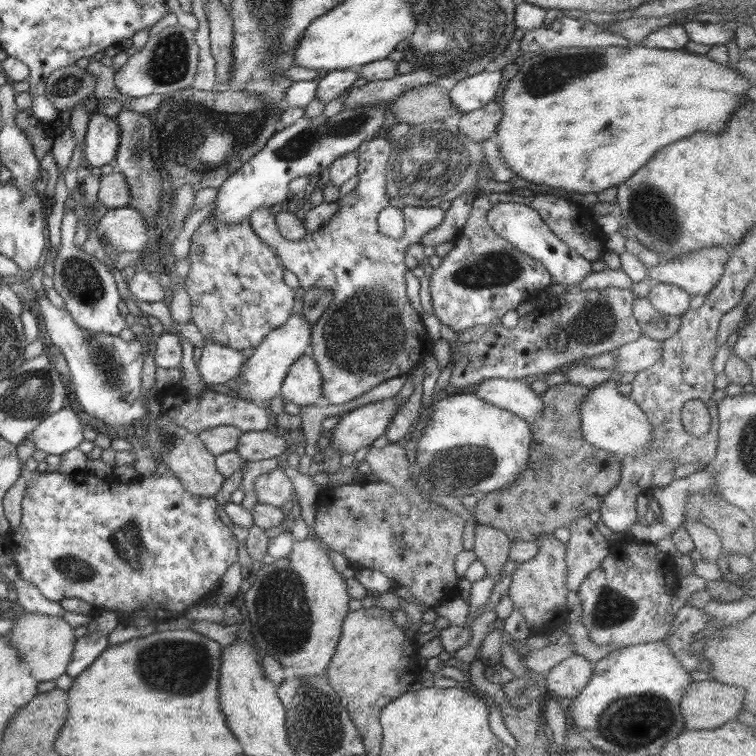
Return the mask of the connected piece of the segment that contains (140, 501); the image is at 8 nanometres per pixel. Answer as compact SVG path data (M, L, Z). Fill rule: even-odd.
M156 462L156 470L147 478L137 478L133 482L107 484L103 479L96 478L93 474L61 474L60 472L32 473L26 483L26 488L20 502L21 520L19 526L11 534L12 559L18 568L20 577L31 583L37 590L51 602L59 602L63 598L78 598L93 607L105 608L116 615L131 614L131 620L136 618L173 618L174 614L182 615L192 605L198 604L206 598L209 591L213 592L220 584L225 569L229 568L237 559L237 537L232 530L225 526L217 514L218 504L212 498L205 498L189 494L182 489L173 473L160 462Z

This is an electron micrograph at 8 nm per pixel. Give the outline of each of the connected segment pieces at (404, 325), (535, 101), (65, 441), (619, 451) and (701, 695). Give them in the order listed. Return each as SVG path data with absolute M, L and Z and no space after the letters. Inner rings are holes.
M382 134L380 136L375 136L371 140L367 140L362 142L355 149L358 158L358 167L357 167L357 176L358 182L356 187L351 190L351 192L347 192L347 194L343 194L341 198L338 198L337 201L337 212L331 216L329 222L325 225L322 225L317 231L307 233L305 236L299 238L299 240L285 240L279 234L279 230L277 229L277 225L275 225L275 216L274 214L269 212L269 207L265 209L265 207L261 207L257 209L257 211L253 211L251 215L249 215L249 225L257 236L257 239L263 243L263 245L267 245L273 251L273 255L277 257L279 263L281 263L281 267L284 270L287 270L293 273L297 277L297 282L299 286L303 290L311 290L312 288L324 288L325 290L331 291L331 300L329 304L325 307L325 310L321 313L321 316L317 319L317 322L310 328L311 336L309 343L309 355L312 357L314 361L316 361L316 365L318 371L320 372L320 381L321 381L321 394L322 397L329 404L345 404L362 394L365 394L371 387L377 386L380 382L384 380L389 380L390 378L400 377L401 375L408 375L409 371L418 366L422 362L422 358L424 355L428 354L431 348L428 348L428 344L430 343L430 339L428 338L425 328L423 327L422 319L420 318L420 314L415 312L415 309L410 305L406 295L406 286L404 283L404 275L407 271L404 264L404 255L407 247L413 244L419 244L419 240L427 234L427 232L441 224L444 218L443 210L440 210L438 207L432 208L424 208L424 207L415 207L415 206L401 206L399 202L395 202L395 200L391 200L389 196L386 194L386 186L384 183L384 174L387 168L387 161L389 158L389 153L391 152L392 143ZM387 206L397 206L397 209L403 212L403 216L405 216L405 232L403 226L403 237L399 240L392 240L384 235L381 235L377 229L377 216L380 210L383 208L387 208Z
M615 46L603 48L561 48L537 53L531 55L528 59L526 58L517 70L517 73L512 79L508 80L505 88L503 88L501 99L498 101L502 115L493 134L496 134L497 138L499 138L498 151L500 152L501 161L513 172L514 176L519 176L519 178L523 178L527 182L543 184L555 191L578 193L580 195L597 193L625 182L639 166L643 166L647 162L647 158L651 158L651 154L655 154L655 150L659 150L659 148L663 148L663 146L667 146L667 144L671 144L671 142L675 142L679 138L691 136L693 132L715 132L715 130L721 130L725 126L731 110L742 105L747 100L748 95L753 95L754 86L743 79L736 69L729 68L727 64L719 64L712 61L705 55L688 53L685 49L661 50L644 46L643 54L641 54L641 60L643 60L641 66L635 60L637 60L637 48Z
M61 407L50 414L43 422L29 433L37 450L45 454L59 456L67 452L83 440L81 435L83 424L76 415L76 409Z
M611 379L588 389L578 404L580 431L585 442L620 458L642 455L650 439L650 424L643 411L629 397L617 391Z
M693 681L680 702L685 728L713 730L719 724L735 721L743 709L744 691L715 681Z

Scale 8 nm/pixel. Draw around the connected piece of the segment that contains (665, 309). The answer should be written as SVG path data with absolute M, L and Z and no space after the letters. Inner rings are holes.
M663 282L652 283L650 291L645 297L659 312L669 316L680 316L688 312L690 294L684 290L665 284Z

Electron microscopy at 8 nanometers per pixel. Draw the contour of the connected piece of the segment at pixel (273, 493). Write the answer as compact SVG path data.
M280 468L262 473L251 485L257 497L257 503L281 508L285 502L294 498L291 482Z

